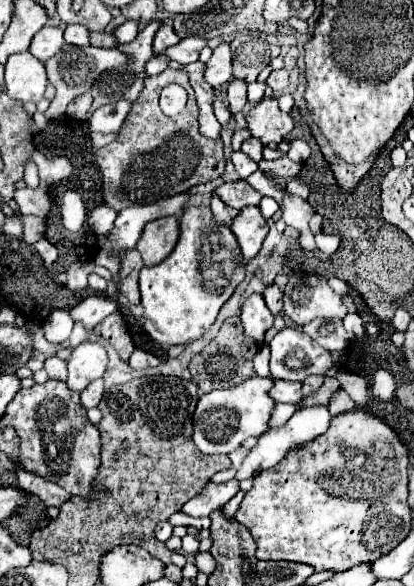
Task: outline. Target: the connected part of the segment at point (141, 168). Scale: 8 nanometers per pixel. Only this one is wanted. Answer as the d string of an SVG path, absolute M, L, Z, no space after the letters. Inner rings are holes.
M167 69L157 77L145 79L145 89L139 99L133 101L123 127L119 129L115 141L105 145L103 157L93 155L101 175L103 175L103 199L115 211L131 205L147 205L159 199L187 193L193 185L209 183L221 177L225 169L223 157L223 141L207 139L199 133L199 107L195 101L195 93L189 85L189 77L183 69ZM177 83L187 89L189 101L187 107L175 115L167 117L159 109L159 93L165 85ZM163 149L165 151L159 151Z

